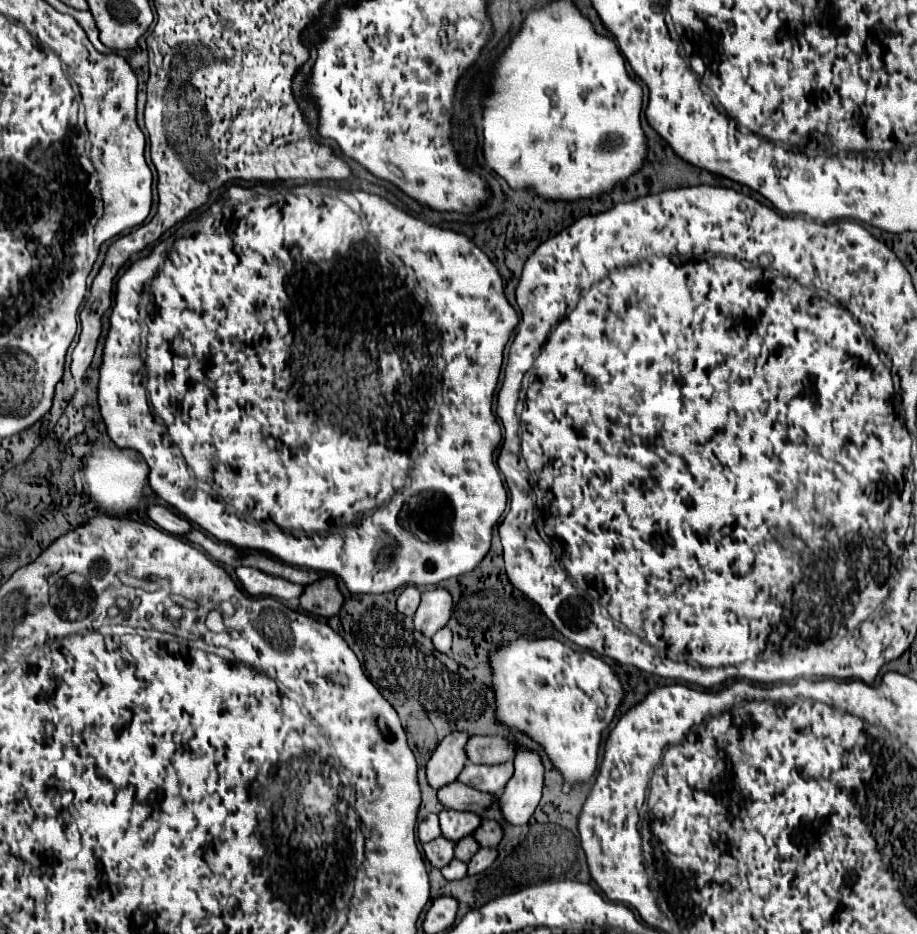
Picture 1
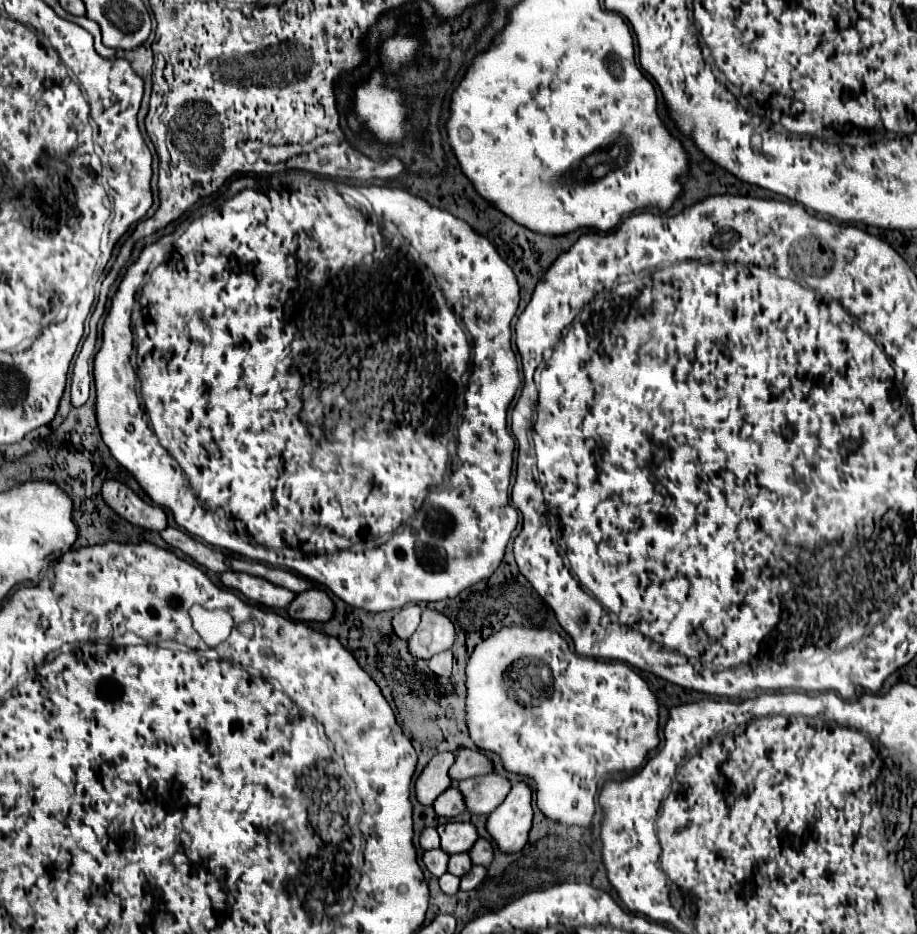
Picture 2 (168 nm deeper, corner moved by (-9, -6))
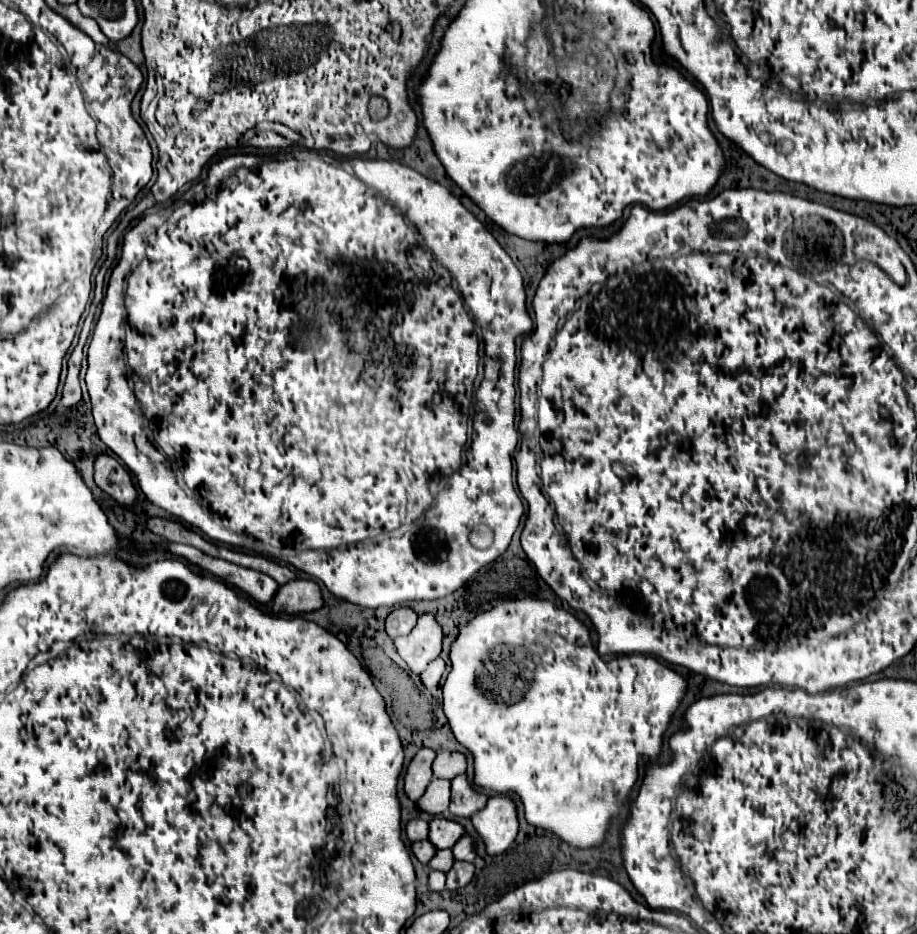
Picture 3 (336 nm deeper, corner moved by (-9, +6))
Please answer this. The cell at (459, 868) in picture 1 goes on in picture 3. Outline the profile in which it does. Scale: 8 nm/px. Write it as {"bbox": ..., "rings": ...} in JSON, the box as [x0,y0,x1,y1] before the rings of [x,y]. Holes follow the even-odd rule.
{"bbox":[428,870,446,892],"rings":[[[432,870],[430,876],[428,876],[428,890],[432,890],[432,892],[442,892],[444,886],[446,886],[446,874]]]}

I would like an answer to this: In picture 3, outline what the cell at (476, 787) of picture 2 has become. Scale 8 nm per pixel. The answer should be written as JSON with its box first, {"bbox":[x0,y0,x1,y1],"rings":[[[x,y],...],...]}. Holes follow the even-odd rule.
{"bbox":[450,774,486,818],"rings":[[[464,774],[452,780],[452,800],[450,800],[450,814],[458,818],[470,818],[478,810],[486,806],[486,796],[472,790],[472,784],[466,780]]]}

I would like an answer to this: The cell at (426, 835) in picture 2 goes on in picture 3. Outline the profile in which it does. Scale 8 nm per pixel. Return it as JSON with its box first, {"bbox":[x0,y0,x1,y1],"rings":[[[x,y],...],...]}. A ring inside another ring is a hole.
{"bbox":[406,818,428,842],"rings":[[[414,818],[406,824],[406,836],[410,842],[426,840],[428,838],[428,822],[422,818]]]}

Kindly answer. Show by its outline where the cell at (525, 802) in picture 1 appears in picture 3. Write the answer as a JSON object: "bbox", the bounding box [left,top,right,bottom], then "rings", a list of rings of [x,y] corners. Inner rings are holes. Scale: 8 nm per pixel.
{"bbox":[472,796,518,856],"rings":[[[492,796],[484,810],[472,816],[472,824],[484,840],[490,856],[502,854],[518,834],[516,806],[506,796]]]}

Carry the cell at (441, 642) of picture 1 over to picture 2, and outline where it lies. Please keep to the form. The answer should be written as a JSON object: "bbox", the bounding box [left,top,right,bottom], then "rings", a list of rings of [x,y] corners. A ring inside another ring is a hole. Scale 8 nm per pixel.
{"bbox":[428,650,452,678],"rings":[[[446,650],[442,654],[436,654],[428,660],[428,666],[430,670],[438,676],[438,678],[448,678],[450,672],[452,672],[452,652]]]}

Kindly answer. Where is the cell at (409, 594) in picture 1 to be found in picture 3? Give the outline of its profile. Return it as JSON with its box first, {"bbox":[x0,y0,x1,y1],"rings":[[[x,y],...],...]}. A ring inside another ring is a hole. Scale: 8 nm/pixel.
{"bbox":[386,608,416,638],"rings":[[[396,608],[388,614],[386,618],[386,634],[390,638],[396,638],[396,636],[404,636],[404,634],[410,634],[412,628],[416,626],[416,612],[412,608]]]}

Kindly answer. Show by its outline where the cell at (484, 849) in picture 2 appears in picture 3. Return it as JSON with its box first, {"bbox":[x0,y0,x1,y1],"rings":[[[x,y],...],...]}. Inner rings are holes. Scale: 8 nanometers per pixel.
{"bbox":[452,836,474,862],"rings":[[[462,836],[456,846],[452,846],[452,856],[454,860],[464,860],[464,862],[472,862],[474,860],[474,846],[472,846],[472,838],[470,836]]]}

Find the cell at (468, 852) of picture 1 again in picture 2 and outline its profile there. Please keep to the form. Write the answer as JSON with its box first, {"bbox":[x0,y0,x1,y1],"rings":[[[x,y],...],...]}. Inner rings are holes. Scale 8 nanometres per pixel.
{"bbox":[448,852,472,876],"rings":[[[468,852],[450,856],[450,862],[448,862],[448,872],[450,872],[450,874],[454,874],[454,876],[464,876],[470,868],[472,868],[472,860],[468,860]]]}

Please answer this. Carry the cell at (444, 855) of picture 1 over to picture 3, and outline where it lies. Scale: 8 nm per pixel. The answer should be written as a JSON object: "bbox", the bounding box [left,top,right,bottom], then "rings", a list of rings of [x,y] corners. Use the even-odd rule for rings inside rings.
{"bbox":[410,840,436,864],"rings":[[[428,840],[414,842],[414,844],[410,846],[410,850],[412,850],[412,854],[418,858],[418,862],[422,862],[422,864],[428,864],[430,858],[436,854],[436,848],[434,848]]]}

